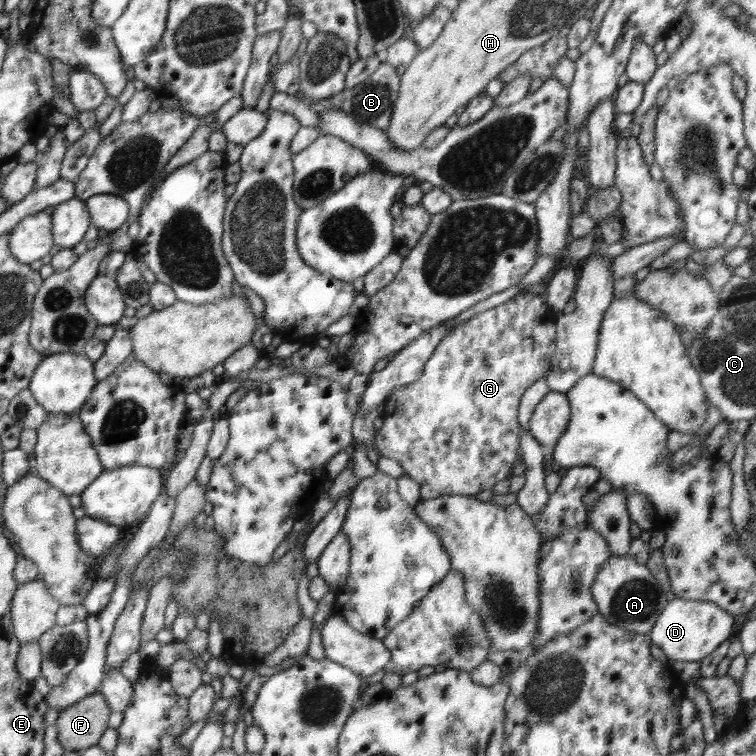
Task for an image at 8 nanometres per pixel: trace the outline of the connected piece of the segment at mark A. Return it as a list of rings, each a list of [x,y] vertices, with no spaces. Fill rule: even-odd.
[[[611,556],[599,570],[591,586],[591,593],[600,613],[606,622],[613,623],[622,630],[648,634],[659,614],[670,602],[658,580],[646,565],[635,561],[632,556]]]

